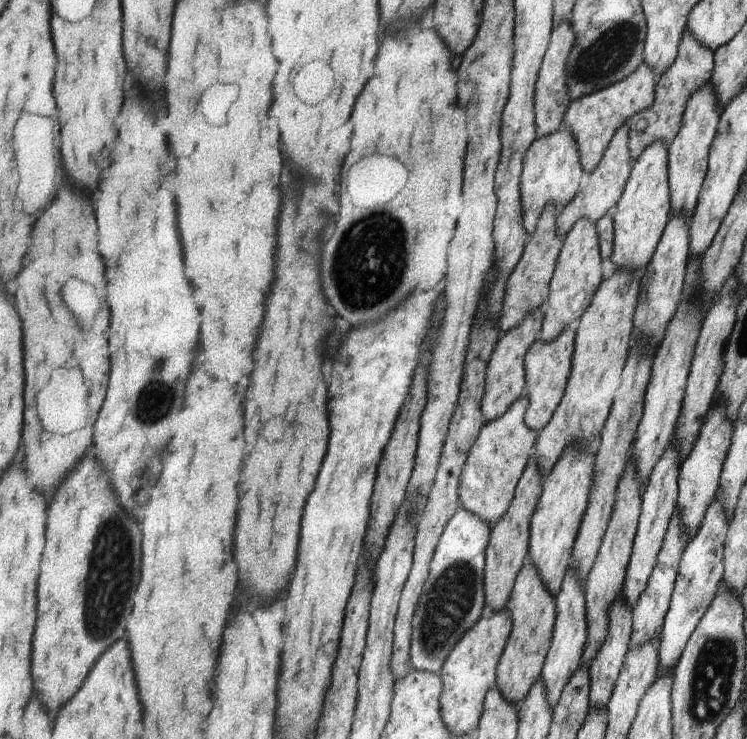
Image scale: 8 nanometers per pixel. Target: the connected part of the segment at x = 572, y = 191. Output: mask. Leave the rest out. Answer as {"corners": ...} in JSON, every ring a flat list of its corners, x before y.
{"corners":[[561,127,557,132,533,139,525,151,523,169,520,174,520,205,521,224,525,234,533,234,537,219,542,208,549,202,560,211,567,202,573,200,584,180,584,175,579,166,579,154,575,140,571,138,569,130]]}

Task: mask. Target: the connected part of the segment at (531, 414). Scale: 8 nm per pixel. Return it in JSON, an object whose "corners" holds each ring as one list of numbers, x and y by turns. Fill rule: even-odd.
{"corners":[[569,326,563,328,563,332,551,342,541,342,537,339,525,353,525,387,522,396,527,398,527,406,524,412,524,423,529,430,533,430,536,434,540,432,546,422,549,422,549,418,561,400,569,376,569,368,571,368,574,338,574,326]]}

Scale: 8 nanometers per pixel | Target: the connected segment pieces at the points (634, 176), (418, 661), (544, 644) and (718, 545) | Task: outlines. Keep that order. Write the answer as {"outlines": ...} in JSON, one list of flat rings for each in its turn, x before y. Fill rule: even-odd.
{"outlines":[[[659,140,651,142,630,166,623,192,612,211,613,242,609,262,618,270,646,267,666,225,669,211,667,149]],[[460,508,437,546,425,590,413,618,411,662,417,670,441,676,445,661,461,636,481,618,484,606,484,553,491,526]],[[529,556,524,558,524,565,517,573,512,594,508,598,504,610,513,619,513,626,500,660,496,666,495,688,509,704,519,704,524,700,533,682,538,679,549,648,551,632,555,620,555,601,553,596,541,584,535,566,529,562]],[[713,498,709,508,705,511,701,524,699,524,697,534,691,538,689,544,685,545,681,554,669,606,663,617,659,636,655,678,663,676,667,672,672,672,679,660,681,651,685,648,685,644,687,644,689,635,695,630,695,626,699,624,701,616,705,614,709,603,713,600,713,596,715,596,717,585,722,578,723,540,725,540,727,528,728,520,727,516,723,514,723,506,719,504,719,500]]]}

